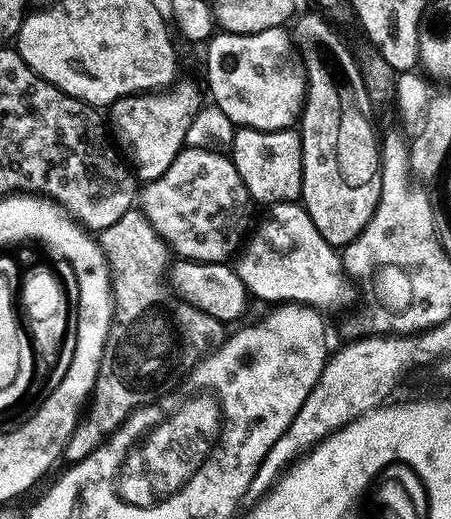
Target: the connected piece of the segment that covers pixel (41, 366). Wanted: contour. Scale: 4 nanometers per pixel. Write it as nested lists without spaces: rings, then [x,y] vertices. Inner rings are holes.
[[[56,260],[53,263],[53,266],[47,266],[46,263],[40,262],[37,266],[30,267],[29,270],[25,269],[18,282],[18,306],[22,311],[24,329],[28,331],[28,338],[32,341],[32,351],[34,352],[32,382],[22,399],[23,405],[28,405],[28,408],[35,408],[43,404],[46,396],[50,396],[50,392],[54,392],[54,388],[58,388],[62,376],[66,376],[66,368],[70,368],[70,356],[74,356],[74,340],[76,339],[74,282],[71,277],[66,276],[70,270],[67,262]]]

